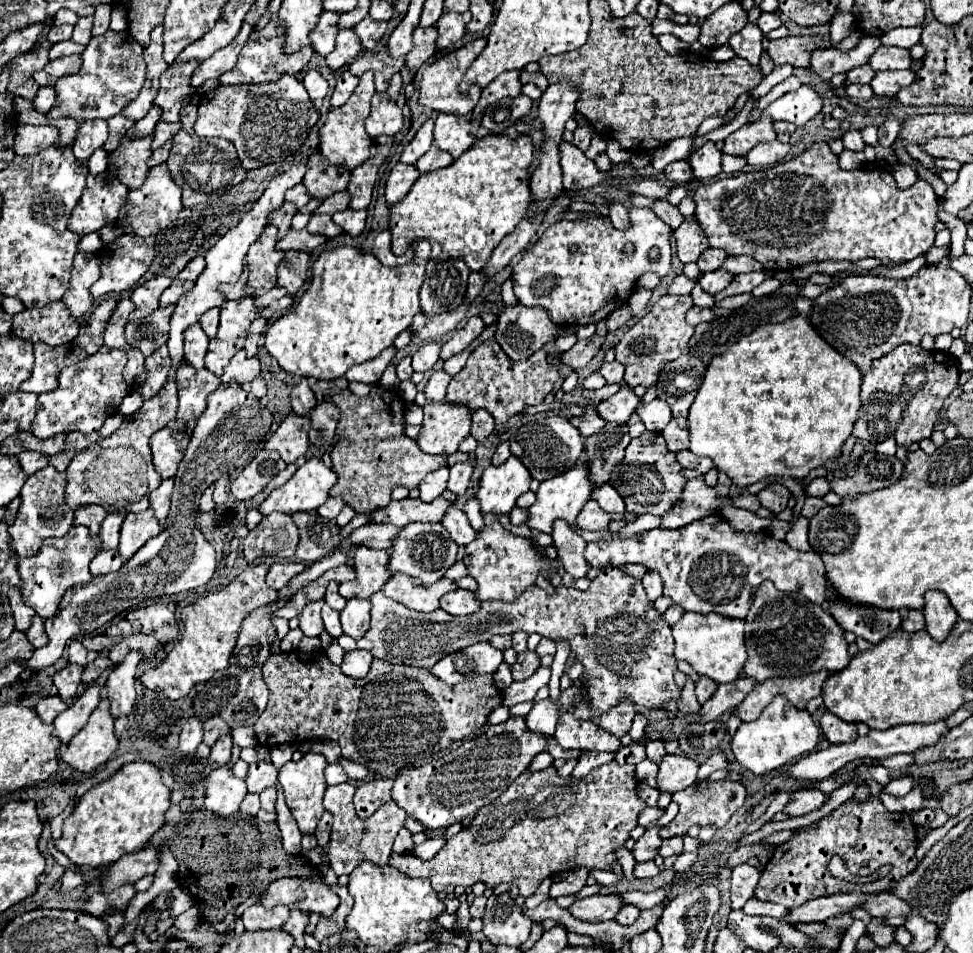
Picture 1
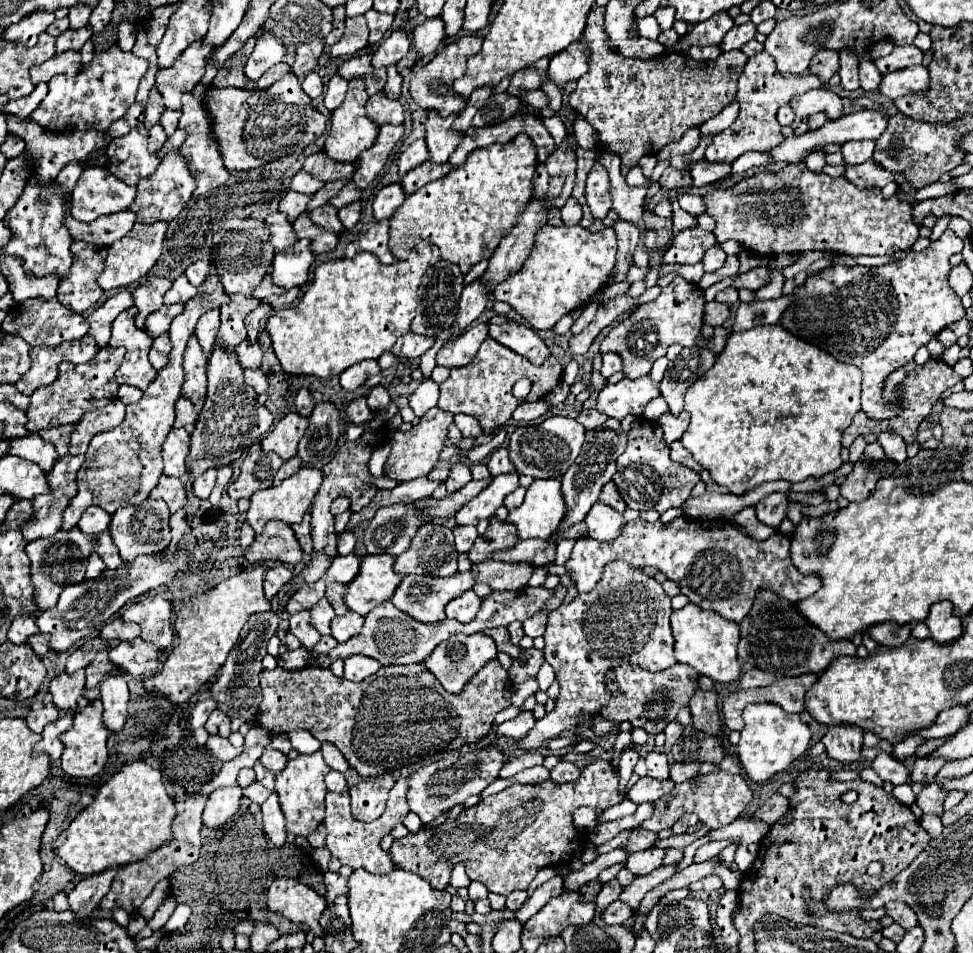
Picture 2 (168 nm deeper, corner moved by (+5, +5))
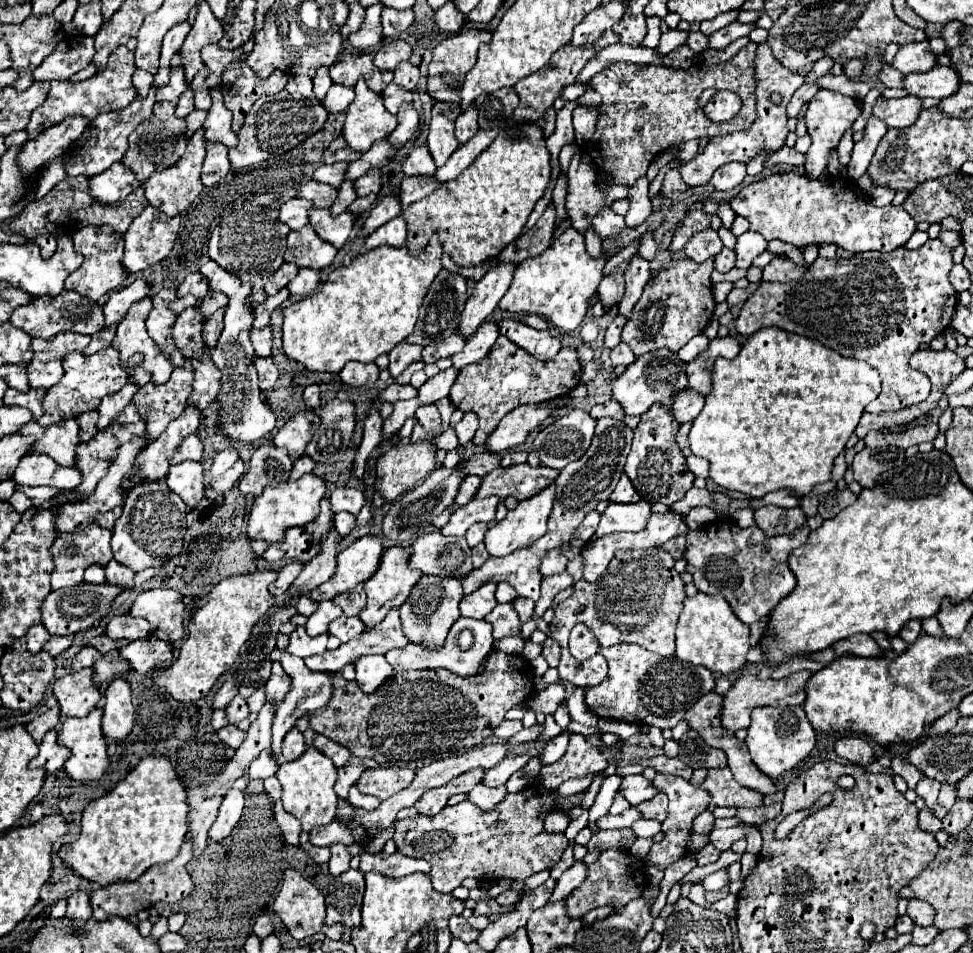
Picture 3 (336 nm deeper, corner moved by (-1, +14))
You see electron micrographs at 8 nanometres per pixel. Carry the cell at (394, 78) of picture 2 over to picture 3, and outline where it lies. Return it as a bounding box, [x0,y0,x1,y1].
[394,61,420,91]

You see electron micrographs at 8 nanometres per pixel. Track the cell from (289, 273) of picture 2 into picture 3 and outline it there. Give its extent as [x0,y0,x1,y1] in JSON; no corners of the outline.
[284,225,338,269]

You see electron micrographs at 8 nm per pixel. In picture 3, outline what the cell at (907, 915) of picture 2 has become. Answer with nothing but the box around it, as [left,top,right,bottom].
[908,899,936,927]

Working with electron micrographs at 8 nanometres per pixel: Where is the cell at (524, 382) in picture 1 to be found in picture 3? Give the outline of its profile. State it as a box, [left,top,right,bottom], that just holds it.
[450,335,582,445]

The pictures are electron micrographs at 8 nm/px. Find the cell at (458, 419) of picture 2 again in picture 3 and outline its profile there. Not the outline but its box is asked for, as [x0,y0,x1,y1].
[454,413,478,447]

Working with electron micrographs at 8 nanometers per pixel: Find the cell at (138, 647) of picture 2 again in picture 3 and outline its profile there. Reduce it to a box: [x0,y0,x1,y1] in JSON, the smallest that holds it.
[120,637,174,673]

